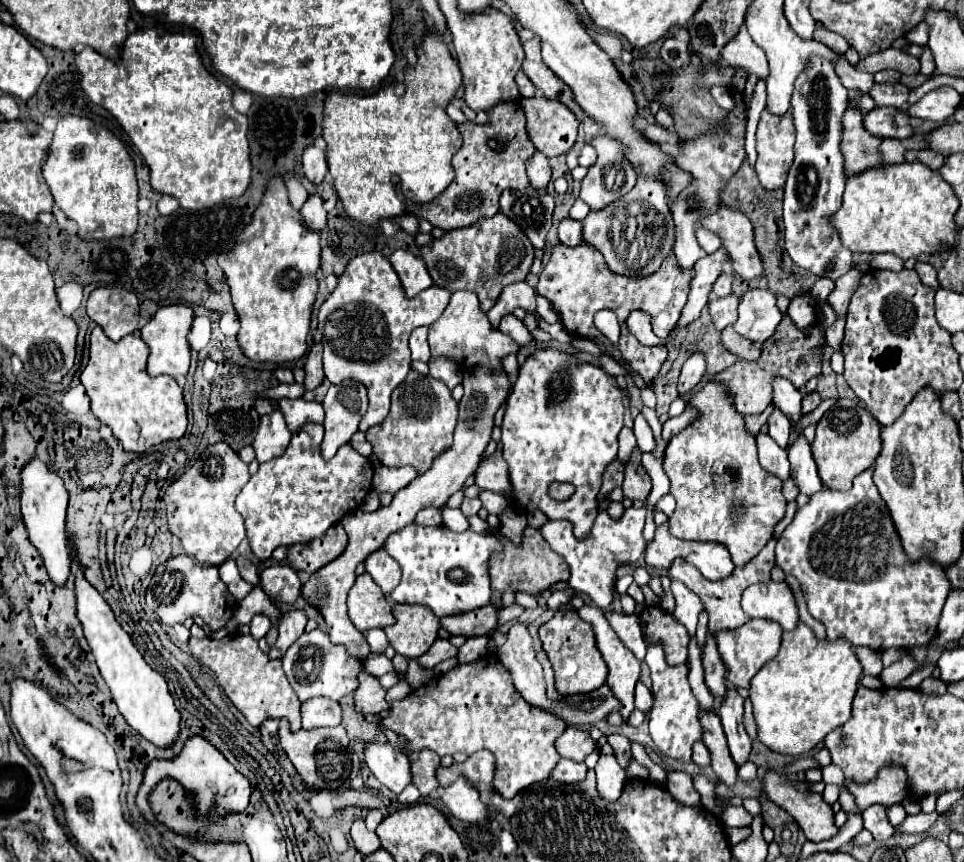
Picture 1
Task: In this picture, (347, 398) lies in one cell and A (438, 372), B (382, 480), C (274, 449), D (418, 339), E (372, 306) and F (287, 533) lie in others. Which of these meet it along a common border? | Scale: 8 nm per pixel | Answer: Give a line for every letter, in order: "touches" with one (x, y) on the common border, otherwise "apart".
A: apart
B: apart
C: apart
D: apart
E: touches (366, 392)
F: touches (321, 442)

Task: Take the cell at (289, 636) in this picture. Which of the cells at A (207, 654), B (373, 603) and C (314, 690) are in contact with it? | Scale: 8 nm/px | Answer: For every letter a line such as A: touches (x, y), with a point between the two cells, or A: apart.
A: touches (272, 658)
B: apart
C: touches (291, 644)

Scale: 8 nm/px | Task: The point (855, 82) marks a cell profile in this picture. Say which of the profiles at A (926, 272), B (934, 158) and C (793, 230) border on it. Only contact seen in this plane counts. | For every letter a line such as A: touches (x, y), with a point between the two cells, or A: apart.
A: apart
B: apart
C: touches (840, 81)

